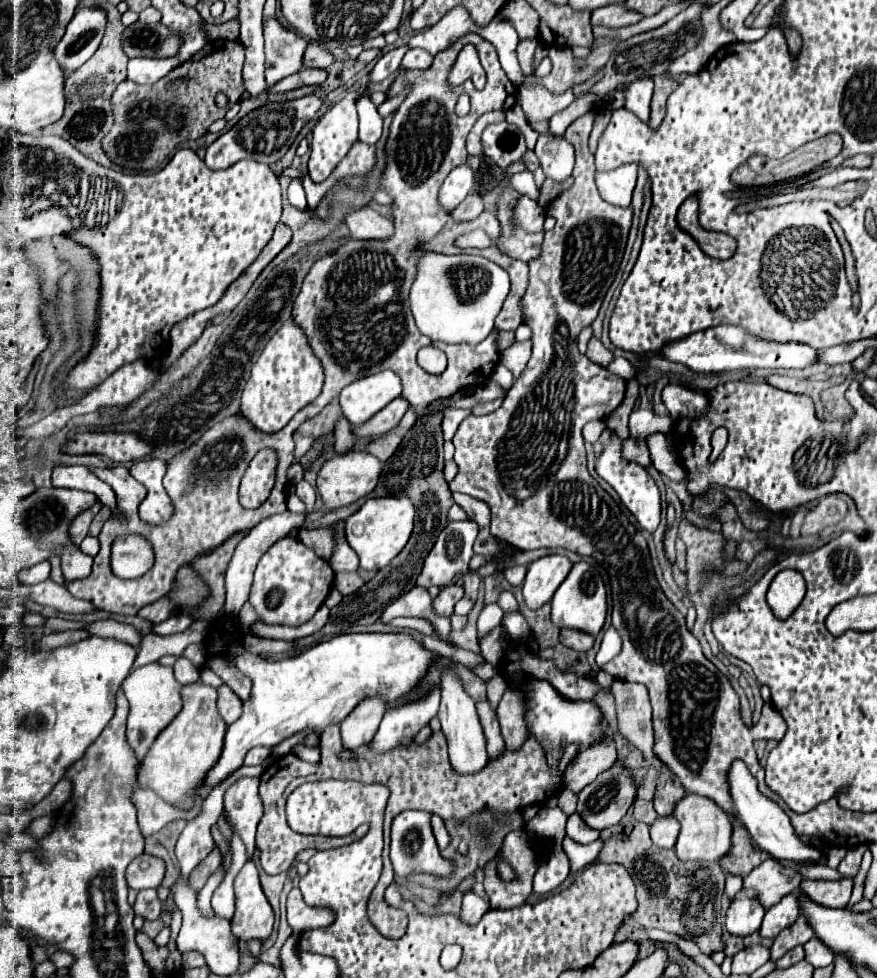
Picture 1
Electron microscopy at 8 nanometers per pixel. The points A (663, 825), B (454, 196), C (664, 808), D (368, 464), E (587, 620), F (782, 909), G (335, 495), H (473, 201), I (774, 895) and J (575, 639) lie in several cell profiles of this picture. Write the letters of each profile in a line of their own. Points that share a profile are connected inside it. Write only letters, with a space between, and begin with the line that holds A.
A
B
C
D G
E
F
H
I
J

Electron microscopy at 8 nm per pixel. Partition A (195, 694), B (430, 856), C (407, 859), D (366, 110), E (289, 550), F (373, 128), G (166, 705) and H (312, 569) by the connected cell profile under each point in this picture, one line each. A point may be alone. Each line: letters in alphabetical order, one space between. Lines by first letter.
A
B C
D F
E H
G

